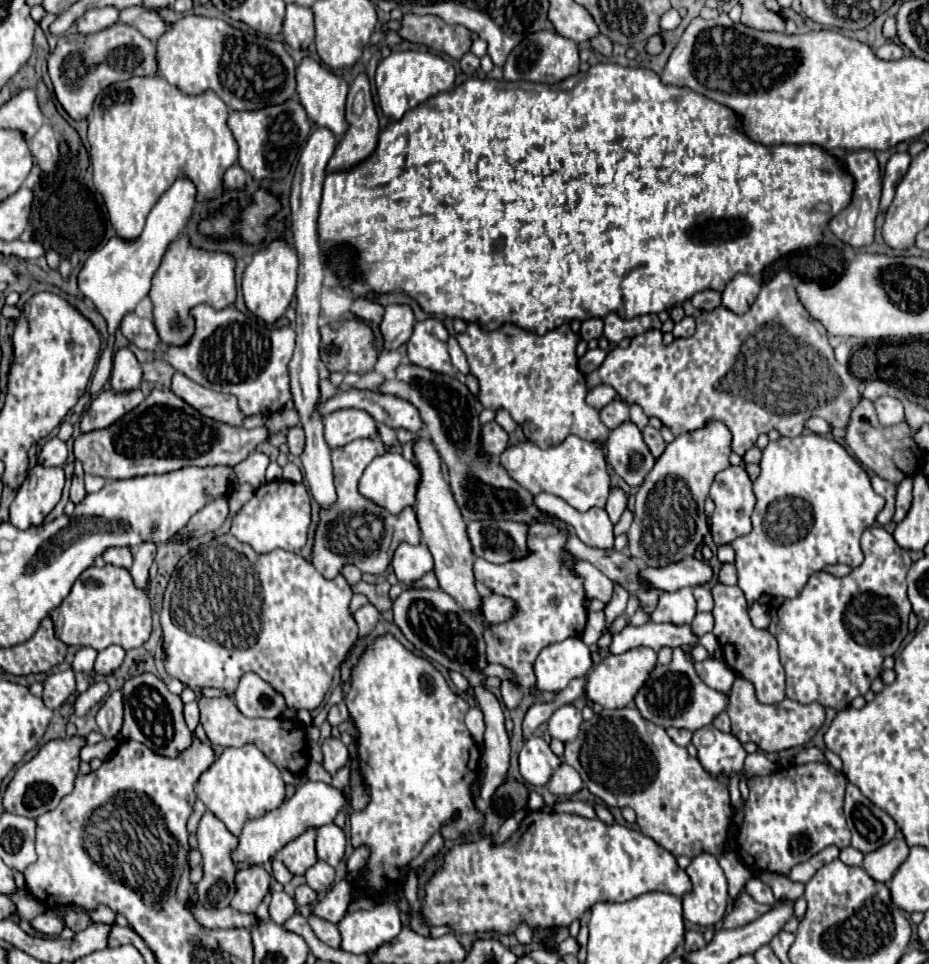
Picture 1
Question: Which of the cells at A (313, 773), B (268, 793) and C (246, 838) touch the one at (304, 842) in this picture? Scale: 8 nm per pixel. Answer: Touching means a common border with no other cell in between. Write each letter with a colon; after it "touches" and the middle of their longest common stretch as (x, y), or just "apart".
A: apart
B: apart
C: touches (293, 839)

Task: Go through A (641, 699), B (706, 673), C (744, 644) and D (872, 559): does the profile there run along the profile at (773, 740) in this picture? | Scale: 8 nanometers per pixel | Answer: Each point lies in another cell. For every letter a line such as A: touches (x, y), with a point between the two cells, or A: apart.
A: touches (727, 703)
B: touches (732, 684)
C: touches (755, 691)
D: touches (806, 703)

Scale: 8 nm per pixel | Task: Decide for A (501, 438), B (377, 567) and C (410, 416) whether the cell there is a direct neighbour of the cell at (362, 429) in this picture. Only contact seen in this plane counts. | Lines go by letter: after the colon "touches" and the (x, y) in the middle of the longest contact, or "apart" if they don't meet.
A: apart
B: touches (355, 440)
C: touches (353, 408)

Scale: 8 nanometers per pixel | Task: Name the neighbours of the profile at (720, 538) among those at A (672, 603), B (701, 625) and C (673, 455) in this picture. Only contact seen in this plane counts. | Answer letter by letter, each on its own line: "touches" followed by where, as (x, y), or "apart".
A: apart
B: apart
C: touches (714, 477)

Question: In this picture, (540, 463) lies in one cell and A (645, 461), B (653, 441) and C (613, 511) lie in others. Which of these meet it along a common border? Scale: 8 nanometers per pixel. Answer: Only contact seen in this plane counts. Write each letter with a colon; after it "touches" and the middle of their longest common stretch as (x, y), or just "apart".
A: touches (604, 455)
B: apart
C: touches (607, 496)

